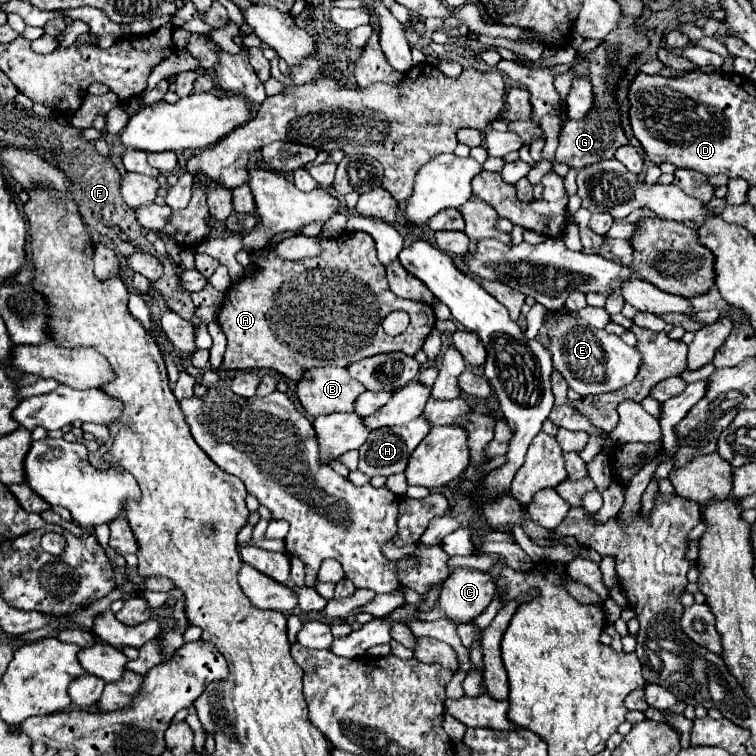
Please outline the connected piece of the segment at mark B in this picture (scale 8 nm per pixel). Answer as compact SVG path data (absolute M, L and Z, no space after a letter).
M342 367L308 369L296 387L298 399L304 405L308 417L352 411L356 397L364 391L366 387L352 379L348 369Z

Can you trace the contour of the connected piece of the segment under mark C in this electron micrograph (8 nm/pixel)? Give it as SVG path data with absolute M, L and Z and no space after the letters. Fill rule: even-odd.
M458 567L444 581L438 607L452 623L470 623L490 605L494 595L496 585L490 573Z

